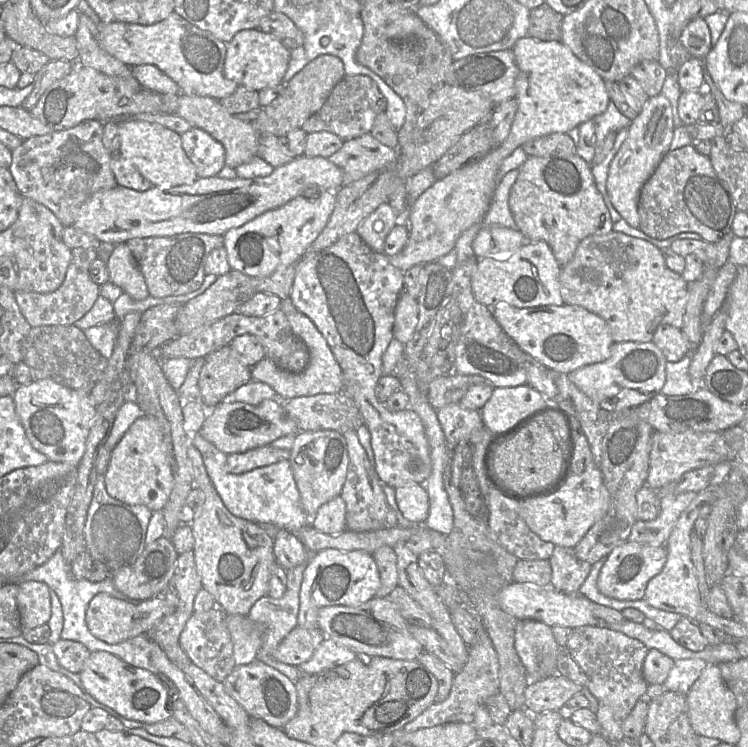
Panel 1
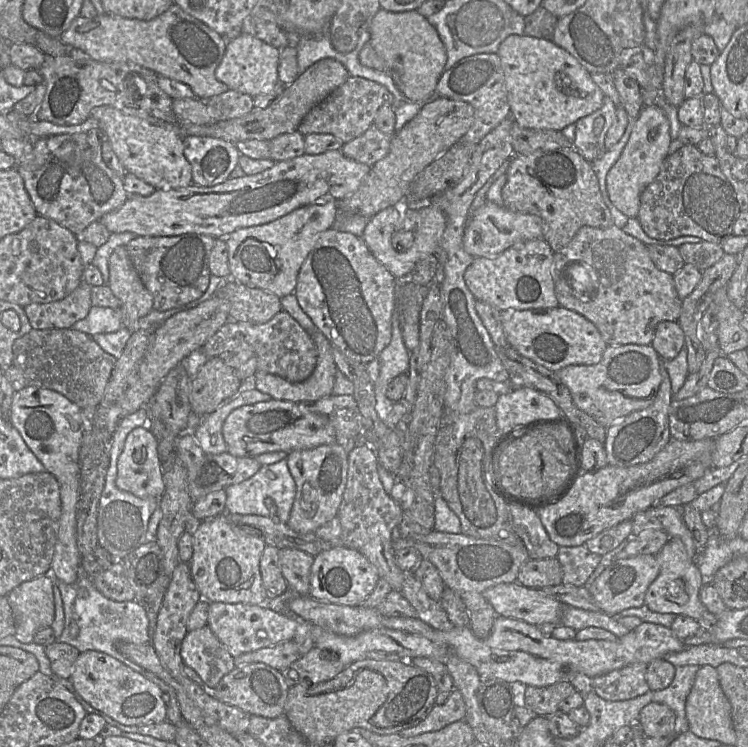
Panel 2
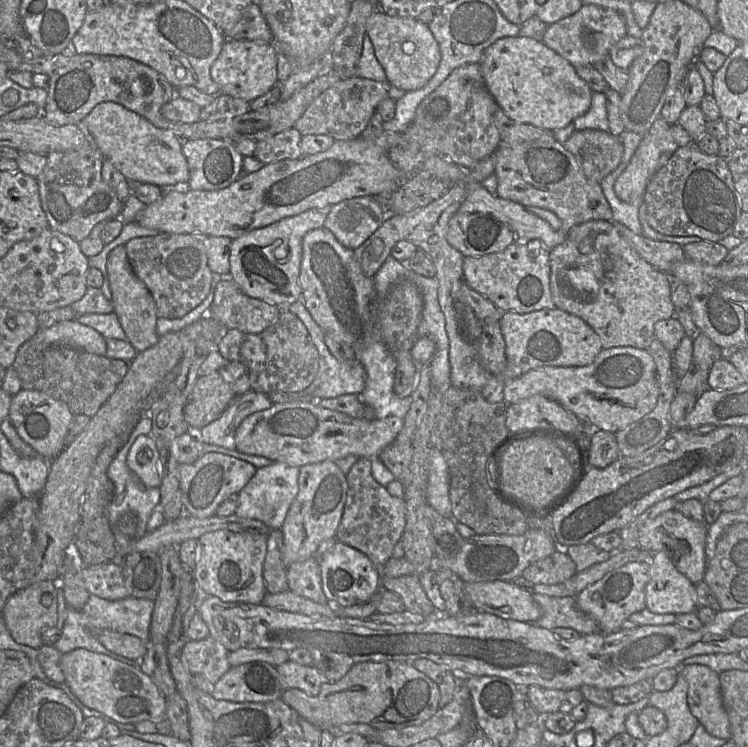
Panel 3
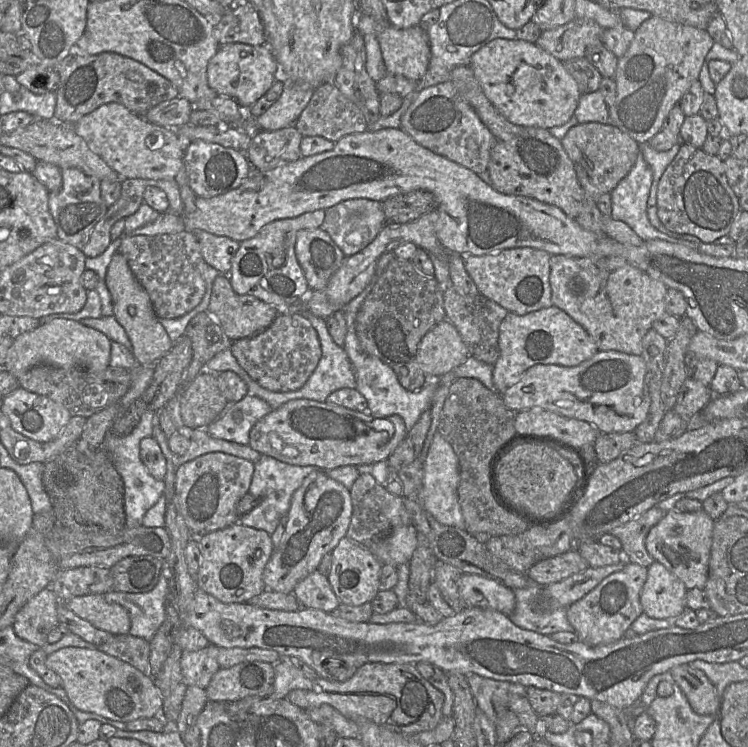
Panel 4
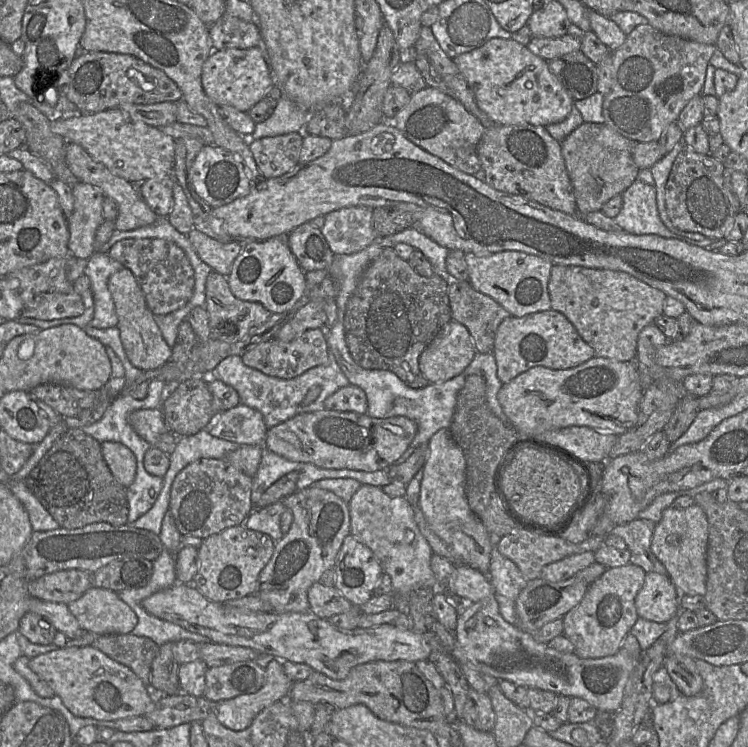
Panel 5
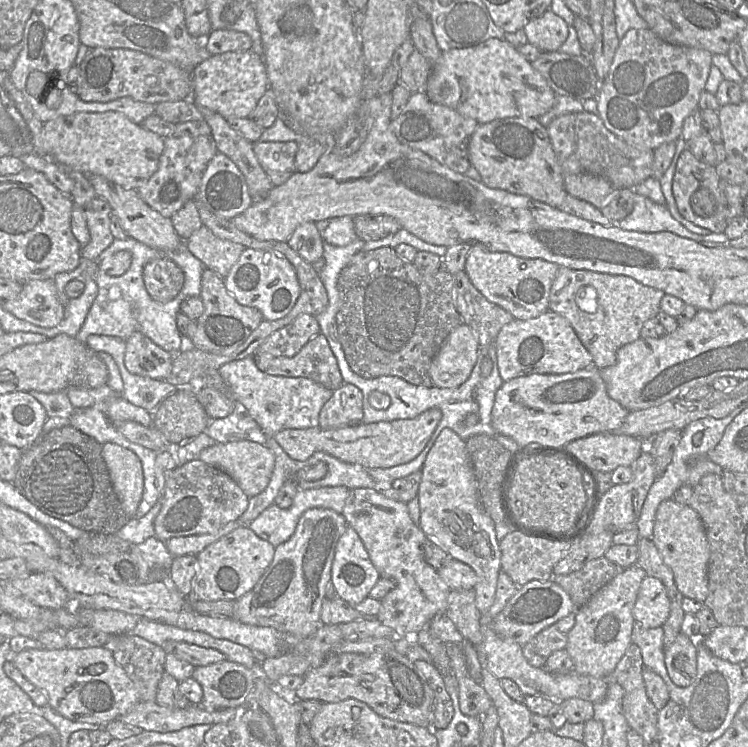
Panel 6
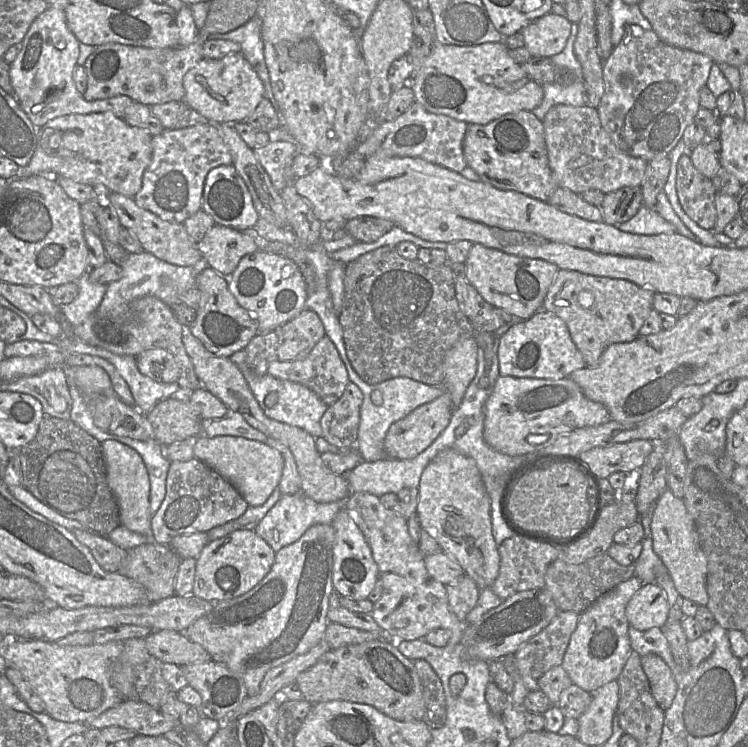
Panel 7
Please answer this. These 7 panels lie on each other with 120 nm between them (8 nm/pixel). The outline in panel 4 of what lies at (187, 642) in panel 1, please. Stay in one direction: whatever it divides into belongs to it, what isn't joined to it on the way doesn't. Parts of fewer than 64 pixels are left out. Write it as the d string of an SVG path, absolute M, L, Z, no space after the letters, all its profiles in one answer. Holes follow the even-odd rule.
M209 644L198 651L183 651L180 667L187 686L207 688L213 675L220 669L218 650L219 647Z

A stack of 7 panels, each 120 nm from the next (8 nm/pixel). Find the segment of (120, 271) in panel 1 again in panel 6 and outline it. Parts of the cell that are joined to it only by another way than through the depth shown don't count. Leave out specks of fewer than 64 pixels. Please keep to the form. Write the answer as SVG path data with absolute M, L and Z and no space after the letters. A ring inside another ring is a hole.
M139 331L126 339L125 366L133 374L166 380L171 374L173 360L173 353Z

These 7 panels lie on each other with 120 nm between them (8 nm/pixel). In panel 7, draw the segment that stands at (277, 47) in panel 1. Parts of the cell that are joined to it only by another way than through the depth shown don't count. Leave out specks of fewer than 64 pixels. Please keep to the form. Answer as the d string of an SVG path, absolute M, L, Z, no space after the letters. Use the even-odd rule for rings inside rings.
M241 52L219 59L203 57L183 77L184 103L215 125L245 121L265 97L265 87Z

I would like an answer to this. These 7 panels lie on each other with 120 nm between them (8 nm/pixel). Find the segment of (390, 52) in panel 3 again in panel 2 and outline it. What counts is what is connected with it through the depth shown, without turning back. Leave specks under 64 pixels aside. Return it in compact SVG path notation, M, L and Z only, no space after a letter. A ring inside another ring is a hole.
M380 9L374 16L369 28L370 43L376 53L384 61L387 72L391 75L396 86L407 101L426 102L435 97L438 81L444 72L447 61L446 48L441 41L437 30L417 10L392 12Z

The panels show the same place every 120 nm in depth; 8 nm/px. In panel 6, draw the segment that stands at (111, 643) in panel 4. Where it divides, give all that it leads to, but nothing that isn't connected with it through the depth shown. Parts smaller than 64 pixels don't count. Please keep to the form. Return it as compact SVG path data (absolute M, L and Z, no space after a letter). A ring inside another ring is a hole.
M131 633L113 635L103 647L111 651L115 662L125 670L127 676L134 683L140 702L154 702L158 684L164 673L167 655L164 649Z

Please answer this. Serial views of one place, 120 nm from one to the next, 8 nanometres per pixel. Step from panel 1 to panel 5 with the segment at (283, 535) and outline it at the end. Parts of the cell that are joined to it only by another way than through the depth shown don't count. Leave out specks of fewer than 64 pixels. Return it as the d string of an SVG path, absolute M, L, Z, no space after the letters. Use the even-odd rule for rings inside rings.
M321 581L313 583L307 592L309 611L321 618L348 611L352 603L334 586L326 586Z

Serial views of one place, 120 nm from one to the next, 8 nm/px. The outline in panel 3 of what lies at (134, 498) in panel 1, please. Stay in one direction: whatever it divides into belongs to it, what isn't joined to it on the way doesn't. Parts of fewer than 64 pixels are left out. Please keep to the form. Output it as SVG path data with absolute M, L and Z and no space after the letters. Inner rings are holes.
M140 435L129 450L127 465L146 487L160 487L160 458L151 435Z

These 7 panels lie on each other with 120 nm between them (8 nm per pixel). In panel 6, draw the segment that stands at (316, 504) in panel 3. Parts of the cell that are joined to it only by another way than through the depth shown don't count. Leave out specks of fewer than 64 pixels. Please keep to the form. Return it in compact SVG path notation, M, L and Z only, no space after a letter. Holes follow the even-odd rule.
M311 508L300 517L293 535L275 547L272 562L254 587L235 600L233 618L247 624L270 626L299 637L311 636L320 624L326 585L331 580L337 542L347 522L343 514Z

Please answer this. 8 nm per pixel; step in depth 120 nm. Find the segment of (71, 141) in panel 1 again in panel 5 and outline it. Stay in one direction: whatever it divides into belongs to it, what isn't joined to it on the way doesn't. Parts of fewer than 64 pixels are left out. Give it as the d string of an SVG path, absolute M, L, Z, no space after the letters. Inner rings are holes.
M79 181L72 187L74 209L67 218L70 255L89 259L94 251L94 238L98 227L104 222L101 189Z

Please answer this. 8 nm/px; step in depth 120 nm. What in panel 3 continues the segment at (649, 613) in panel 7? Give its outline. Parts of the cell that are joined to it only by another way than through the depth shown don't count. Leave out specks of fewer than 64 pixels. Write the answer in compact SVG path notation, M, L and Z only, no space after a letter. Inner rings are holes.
M659 551L651 556L650 580L646 585L646 609L654 614L696 612L696 586L682 575L669 556Z

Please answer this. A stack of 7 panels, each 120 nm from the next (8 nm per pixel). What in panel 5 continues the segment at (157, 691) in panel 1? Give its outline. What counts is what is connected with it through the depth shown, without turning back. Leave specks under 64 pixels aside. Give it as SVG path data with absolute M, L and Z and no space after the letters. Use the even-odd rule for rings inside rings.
M92 645L59 648L29 659L28 666L52 687L73 715L81 718L114 721L144 716L157 696L130 668Z

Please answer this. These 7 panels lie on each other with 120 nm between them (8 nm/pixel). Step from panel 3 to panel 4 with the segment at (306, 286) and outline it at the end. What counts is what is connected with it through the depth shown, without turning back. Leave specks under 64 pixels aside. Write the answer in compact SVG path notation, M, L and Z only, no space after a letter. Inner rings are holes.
M321 228L299 230L296 234L295 253L310 291L325 288L346 257Z

